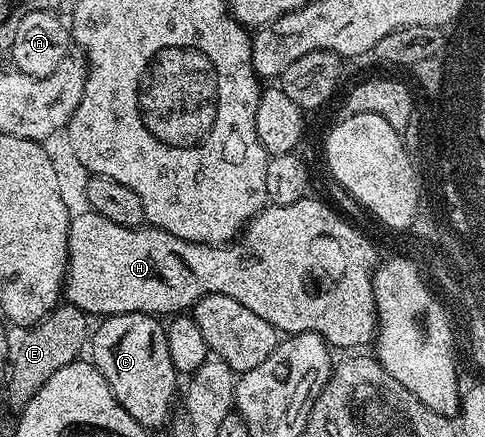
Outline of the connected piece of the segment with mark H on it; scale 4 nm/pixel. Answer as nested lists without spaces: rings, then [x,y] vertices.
[[[313,195],[302,197],[298,202],[285,204],[283,206],[267,204],[266,208],[247,223],[245,229],[232,241],[227,241],[224,245],[205,245],[204,243],[192,243],[188,239],[180,239],[176,235],[168,235],[168,231],[153,227],[124,227],[118,223],[112,223],[111,219],[93,211],[86,213],[75,212],[70,218],[70,230],[68,231],[68,263],[66,264],[66,283],[64,286],[64,297],[71,305],[82,310],[87,315],[98,313],[102,317],[111,317],[121,313],[149,313],[151,315],[178,315],[183,311],[193,310],[194,305],[201,297],[208,295],[228,295],[236,299],[236,303],[244,303],[248,311],[260,315],[260,319],[268,319],[274,328],[282,335],[293,335],[296,333],[315,333],[326,341],[327,345],[338,349],[350,349],[346,351],[358,351],[361,345],[366,345],[375,340],[378,328],[378,313],[374,310],[374,270],[380,264],[377,252],[371,252],[375,242],[370,237],[362,237],[362,233],[357,229],[356,224],[351,223],[337,208],[325,205],[322,201],[317,201]]]

